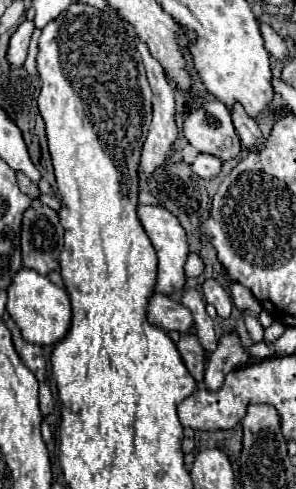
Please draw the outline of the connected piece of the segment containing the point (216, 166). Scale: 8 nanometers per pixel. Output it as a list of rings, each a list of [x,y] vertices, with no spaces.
[[[199,153],[197,159],[193,161],[191,169],[193,169],[193,173],[197,173],[197,175],[203,177],[203,179],[211,179],[211,177],[215,177],[215,175],[221,171],[221,161],[215,159],[213,155]]]

